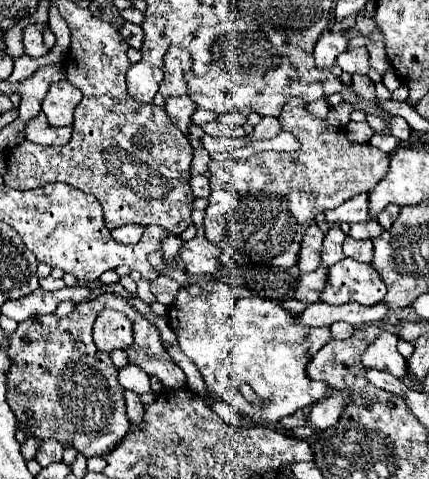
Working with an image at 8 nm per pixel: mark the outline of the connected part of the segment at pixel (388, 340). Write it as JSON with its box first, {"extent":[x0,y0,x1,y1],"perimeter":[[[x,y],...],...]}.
{"extent":[362,331,406,379],"perimeter":[[[380,331],[376,339],[370,343],[366,353],[362,355],[362,365],[370,369],[388,371],[398,379],[406,377],[406,359],[396,351],[398,337],[388,331]]]}

